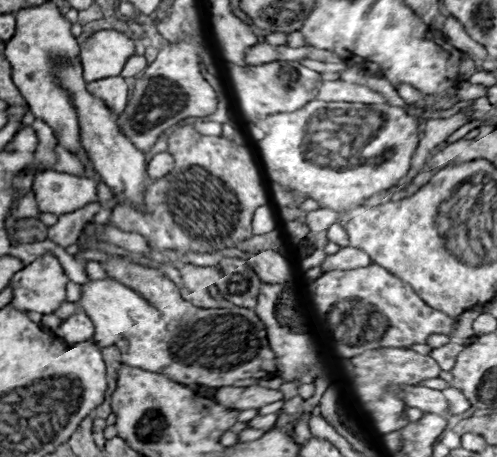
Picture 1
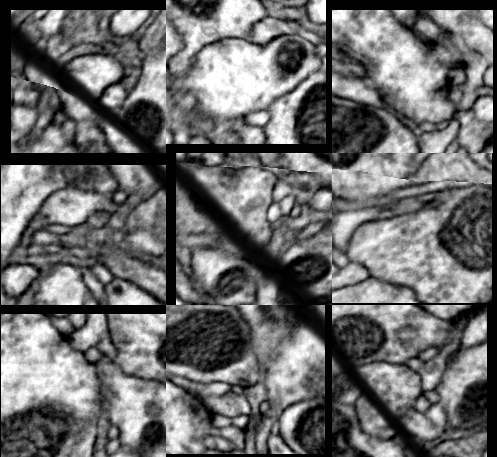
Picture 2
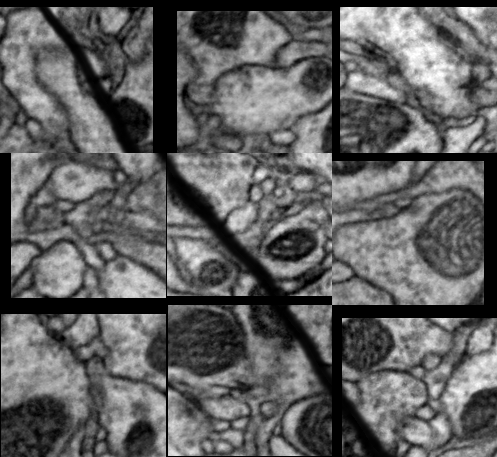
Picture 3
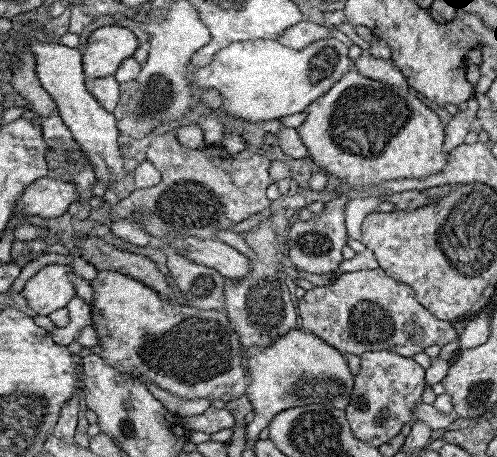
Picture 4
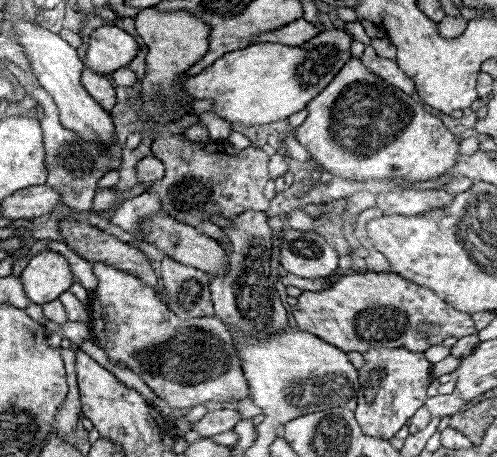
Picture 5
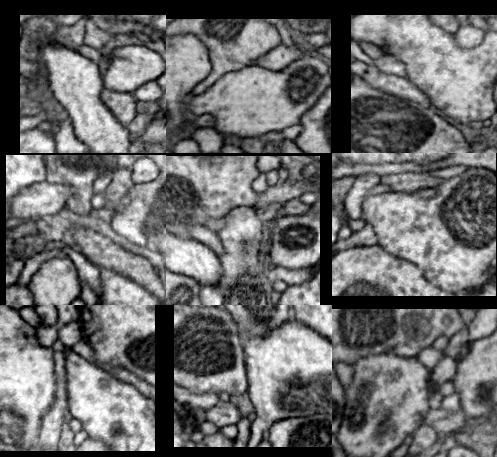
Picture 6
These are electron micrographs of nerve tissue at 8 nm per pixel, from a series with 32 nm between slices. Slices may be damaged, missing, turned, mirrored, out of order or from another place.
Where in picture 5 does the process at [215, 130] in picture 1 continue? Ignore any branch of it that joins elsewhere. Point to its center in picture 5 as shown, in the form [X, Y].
[196, 134]

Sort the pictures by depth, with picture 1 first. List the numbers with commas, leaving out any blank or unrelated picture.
1, 3, 2, 4, 6, 5

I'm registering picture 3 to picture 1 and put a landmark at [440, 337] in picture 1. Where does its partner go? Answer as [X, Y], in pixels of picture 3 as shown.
[433, 356]

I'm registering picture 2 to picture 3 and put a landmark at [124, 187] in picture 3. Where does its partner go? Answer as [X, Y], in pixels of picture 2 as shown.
[123, 208]

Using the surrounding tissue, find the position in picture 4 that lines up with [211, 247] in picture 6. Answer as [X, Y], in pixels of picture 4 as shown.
[232, 245]

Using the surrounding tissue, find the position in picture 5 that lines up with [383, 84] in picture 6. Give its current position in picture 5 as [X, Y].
[376, 69]

